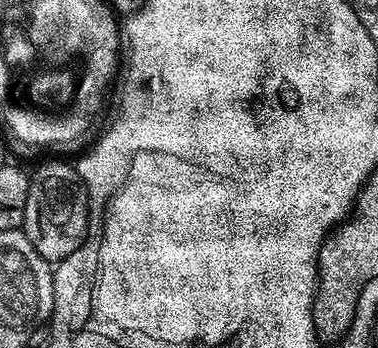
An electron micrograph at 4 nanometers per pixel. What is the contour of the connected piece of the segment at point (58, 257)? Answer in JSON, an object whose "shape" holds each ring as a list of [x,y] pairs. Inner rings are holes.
{"shape":[[[48,161],[45,165],[37,167],[36,174],[31,174],[22,232],[30,239],[34,251],[38,251],[38,255],[42,255],[42,259],[49,263],[65,261],[71,253],[78,251],[88,233],[88,196],[84,193],[80,177],[71,164],[67,165],[64,161]]]}

